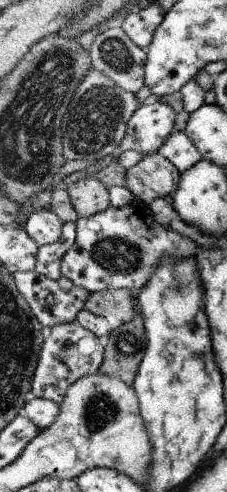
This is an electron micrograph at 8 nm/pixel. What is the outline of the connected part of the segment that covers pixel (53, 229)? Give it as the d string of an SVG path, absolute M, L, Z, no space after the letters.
M50 208L33 212L24 226L28 236L38 246L58 242L63 232L63 221Z

